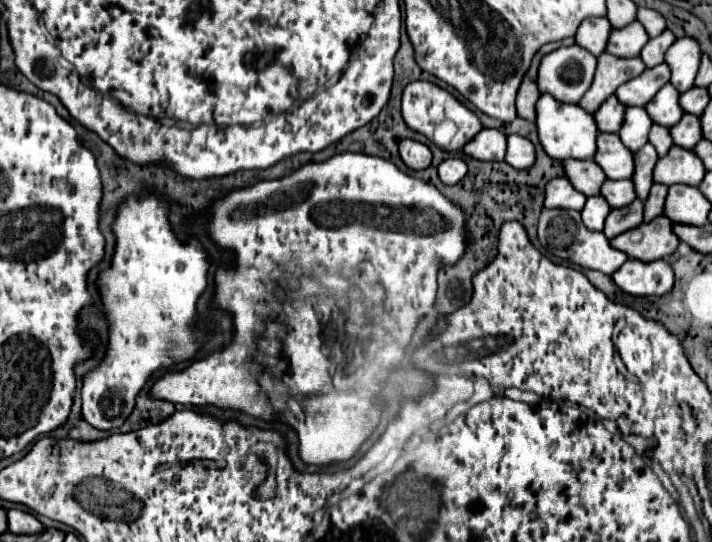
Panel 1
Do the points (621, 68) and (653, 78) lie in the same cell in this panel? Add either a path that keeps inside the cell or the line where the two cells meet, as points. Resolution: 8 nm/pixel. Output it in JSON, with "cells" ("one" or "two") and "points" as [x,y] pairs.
{"cells":"two","points":[[614,94],[623,83],[628,83],[631,79],[635,79],[646,68]]}

